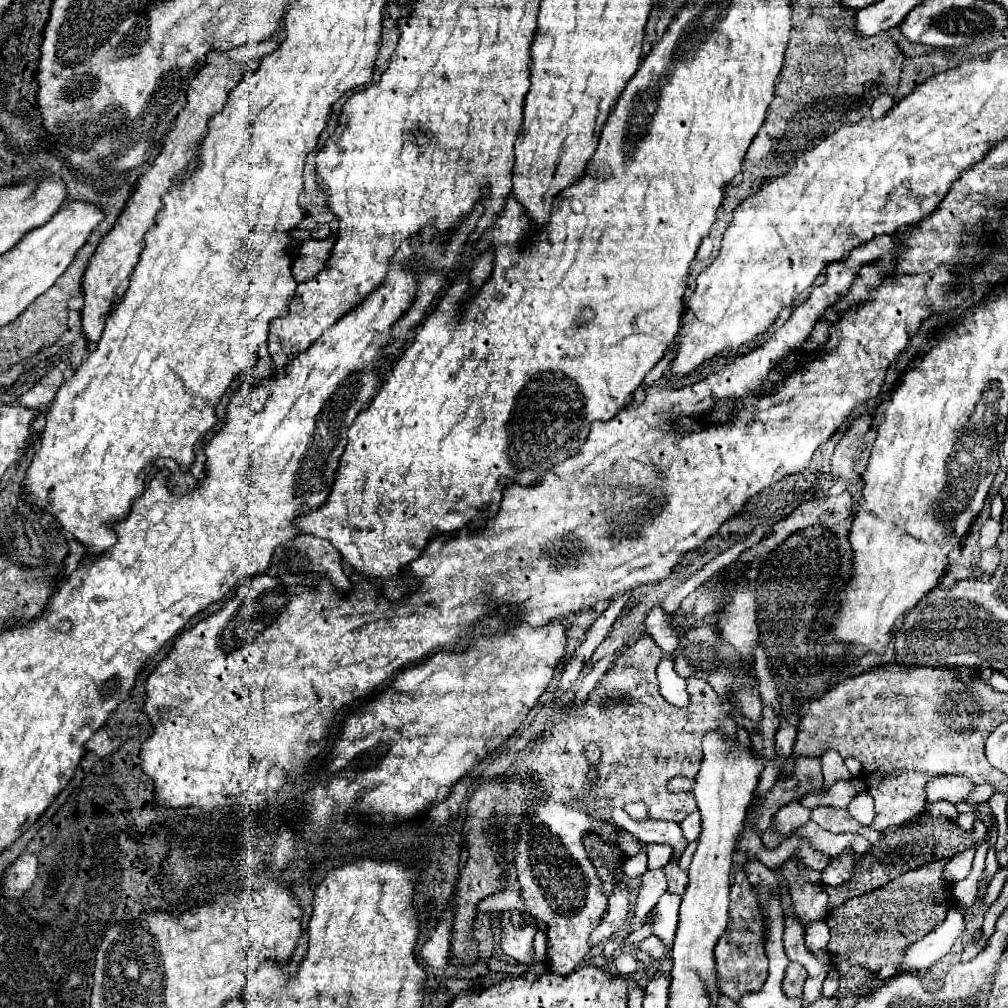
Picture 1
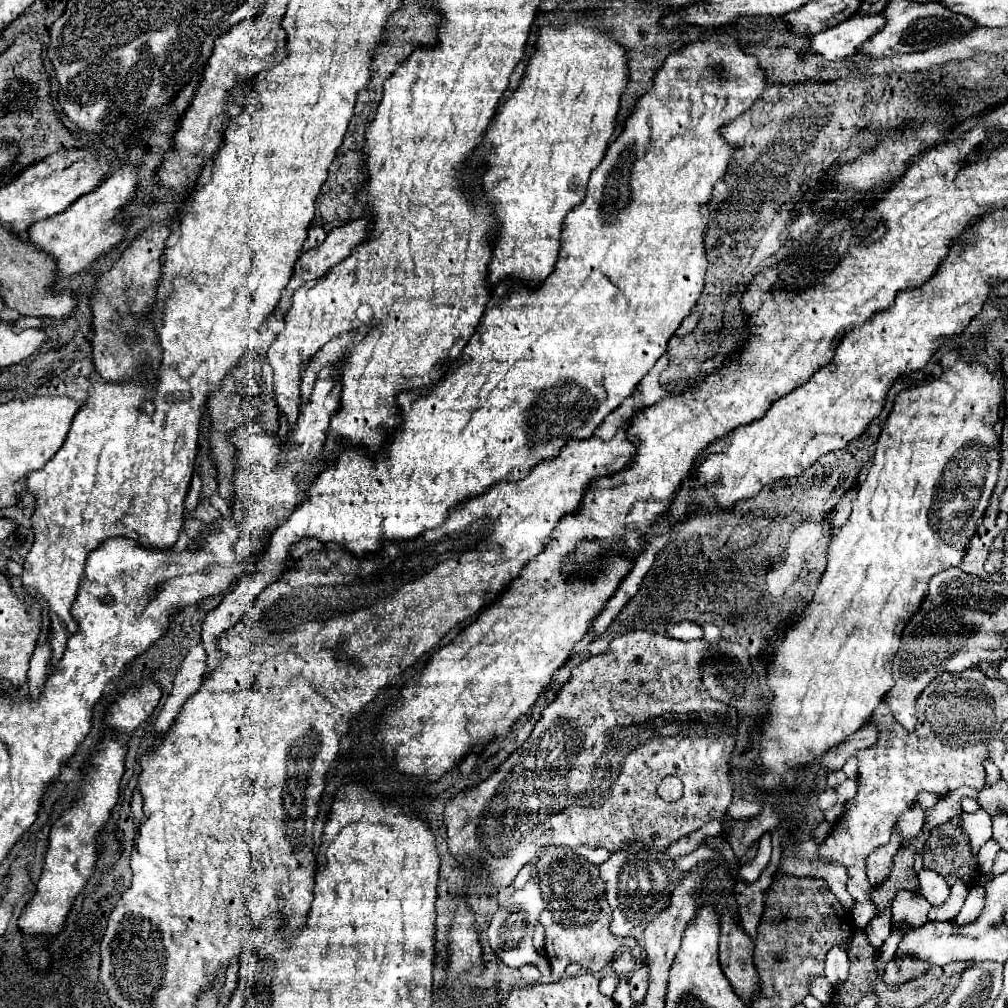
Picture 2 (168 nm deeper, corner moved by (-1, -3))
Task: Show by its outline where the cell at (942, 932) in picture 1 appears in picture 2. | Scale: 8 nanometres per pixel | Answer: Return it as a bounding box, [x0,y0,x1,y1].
[951,885,985,925]

